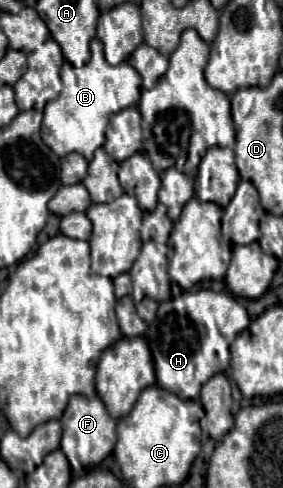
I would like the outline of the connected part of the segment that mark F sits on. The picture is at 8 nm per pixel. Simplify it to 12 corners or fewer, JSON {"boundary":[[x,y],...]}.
{"boundary":[[72,396],[62,452],[72,470],[100,464],[116,420],[100,398]]}

